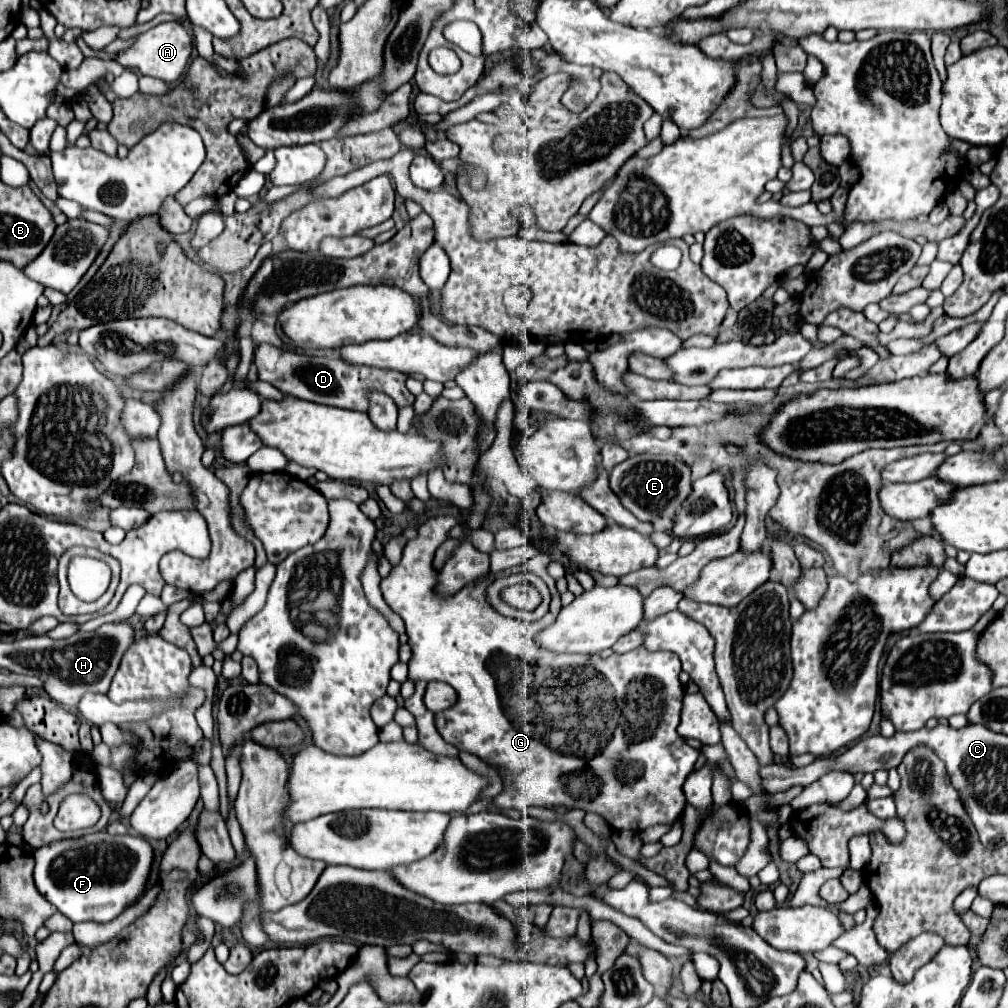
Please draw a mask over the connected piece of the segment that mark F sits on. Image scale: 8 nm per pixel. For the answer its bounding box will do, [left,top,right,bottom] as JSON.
[34,831,154,923]

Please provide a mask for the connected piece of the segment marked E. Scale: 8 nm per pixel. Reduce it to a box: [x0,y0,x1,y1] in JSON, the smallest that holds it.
[610,455,692,521]

